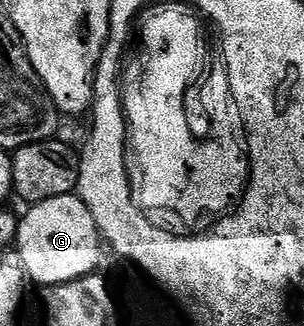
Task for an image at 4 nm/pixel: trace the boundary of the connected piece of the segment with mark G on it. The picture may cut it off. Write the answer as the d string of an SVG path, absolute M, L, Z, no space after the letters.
M77 194L64 197L52 197L48 201L40 201L29 208L25 216L21 216L18 225L16 251L22 254L21 270L31 279L42 283L43 288L54 287L58 283L70 283L73 279L83 279L85 275L93 275L99 270L98 262L102 259L104 240L98 230L96 221Z

